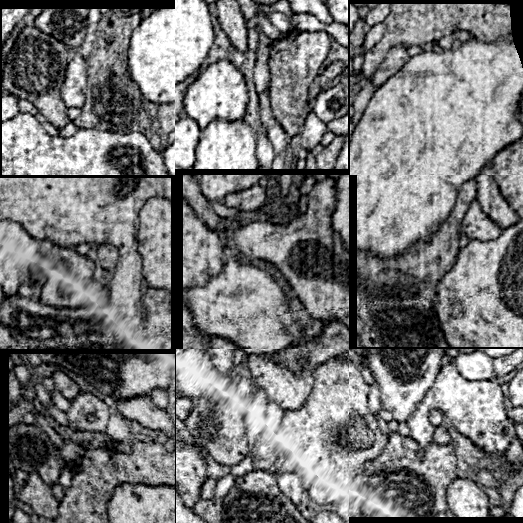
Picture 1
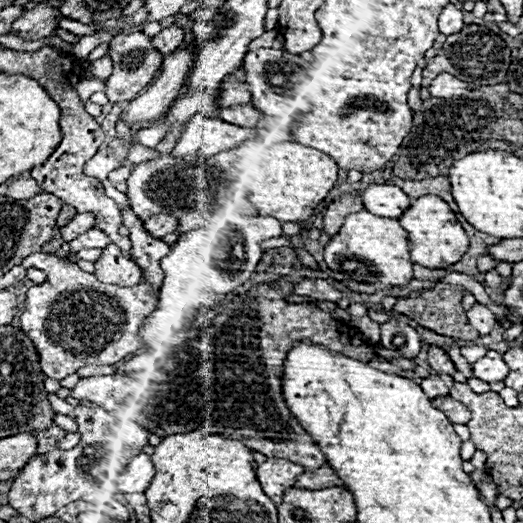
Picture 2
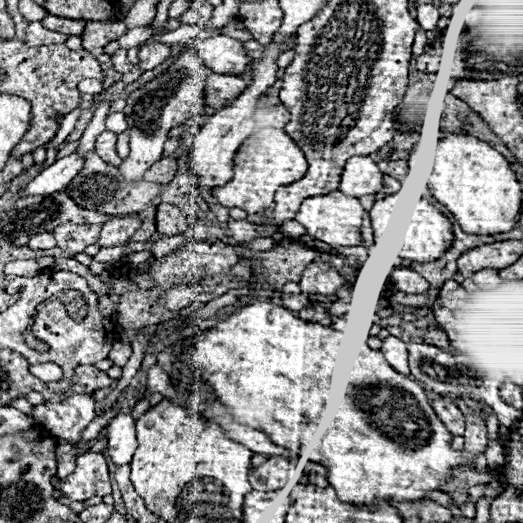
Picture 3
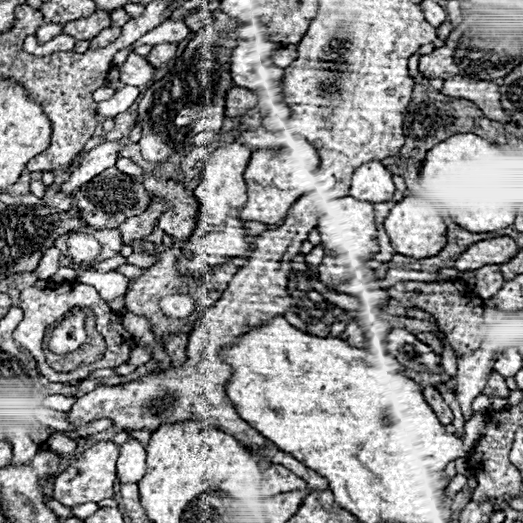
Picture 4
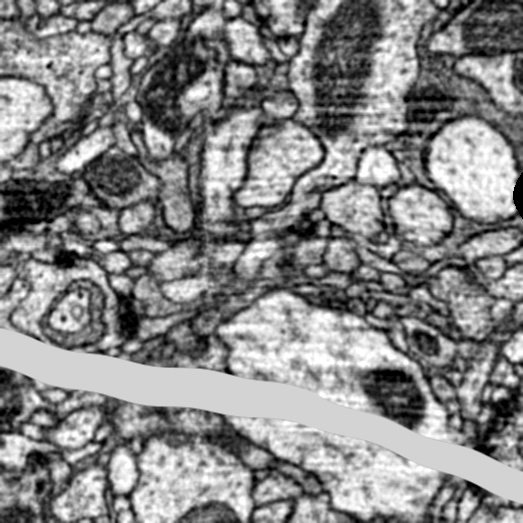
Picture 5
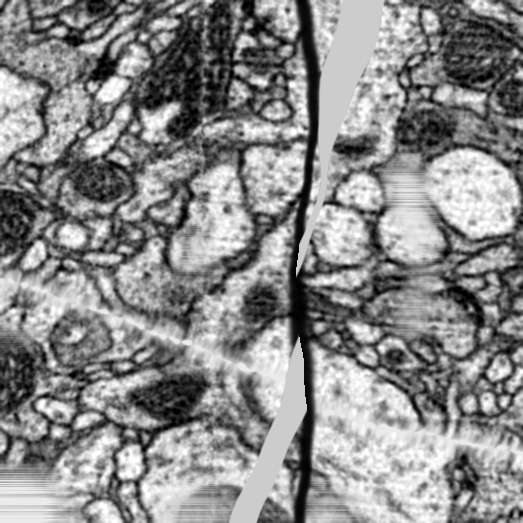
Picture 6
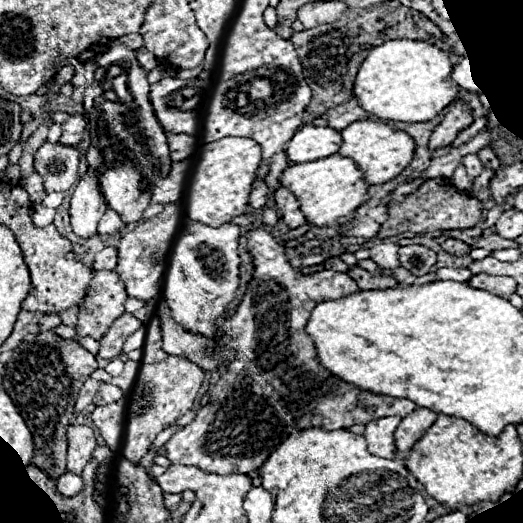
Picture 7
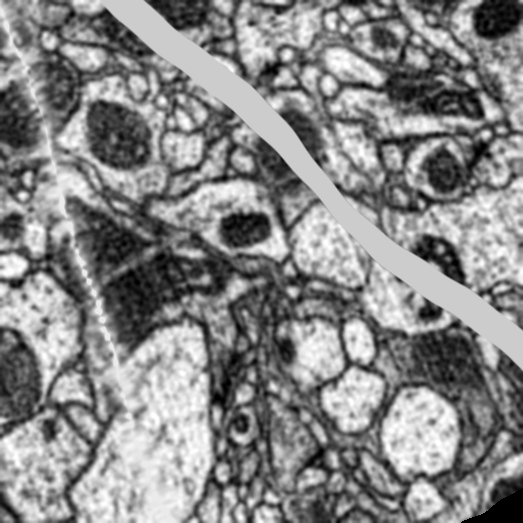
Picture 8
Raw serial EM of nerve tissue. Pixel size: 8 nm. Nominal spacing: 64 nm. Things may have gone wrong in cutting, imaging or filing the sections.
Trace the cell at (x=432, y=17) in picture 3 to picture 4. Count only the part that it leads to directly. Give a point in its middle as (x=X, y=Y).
(x=436, y=14)

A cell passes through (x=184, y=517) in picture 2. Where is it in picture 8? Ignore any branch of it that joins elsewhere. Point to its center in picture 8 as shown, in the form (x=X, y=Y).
(x=23, y=332)

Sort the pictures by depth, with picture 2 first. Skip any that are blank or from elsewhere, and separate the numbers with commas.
2, 8, 7, 1, 6, 4, 5, 3

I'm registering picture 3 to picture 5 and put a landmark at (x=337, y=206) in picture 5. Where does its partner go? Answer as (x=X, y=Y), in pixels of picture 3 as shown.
(x=318, y=220)

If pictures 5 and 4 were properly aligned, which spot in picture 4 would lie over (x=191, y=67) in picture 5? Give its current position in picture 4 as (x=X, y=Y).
(x=186, y=92)

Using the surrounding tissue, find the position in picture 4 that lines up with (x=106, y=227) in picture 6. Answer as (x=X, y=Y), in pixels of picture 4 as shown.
(x=116, y=238)

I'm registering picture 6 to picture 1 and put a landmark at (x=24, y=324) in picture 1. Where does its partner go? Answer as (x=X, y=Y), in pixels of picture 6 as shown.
(x=224, y=14)

